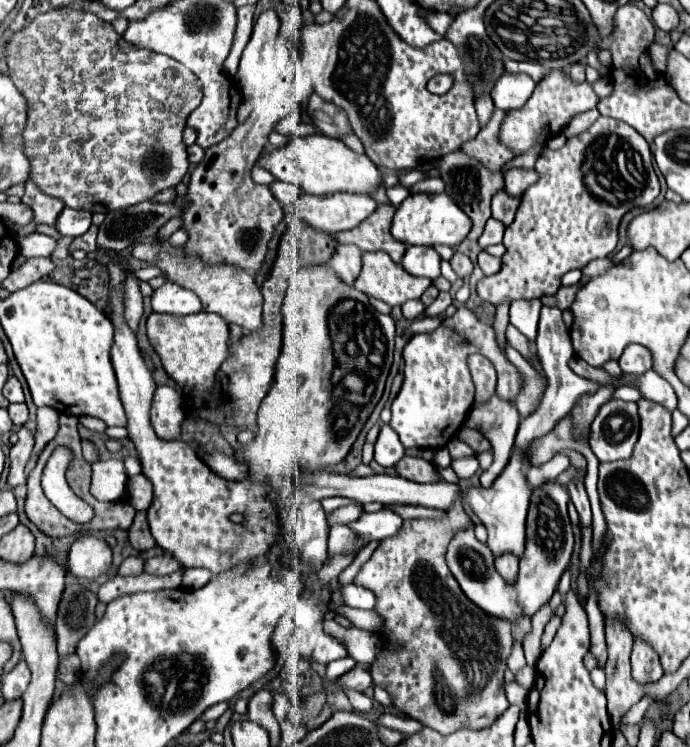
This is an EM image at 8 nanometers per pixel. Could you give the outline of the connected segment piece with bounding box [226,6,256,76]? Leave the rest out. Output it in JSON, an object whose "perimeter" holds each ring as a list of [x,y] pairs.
{"perimeter":[[[242,6],[242,8],[238,8],[236,38],[234,38],[234,46],[232,46],[230,58],[228,58],[228,62],[226,62],[226,72],[230,72],[230,76],[236,74],[242,52],[252,36],[254,10],[256,10],[256,6]]]}

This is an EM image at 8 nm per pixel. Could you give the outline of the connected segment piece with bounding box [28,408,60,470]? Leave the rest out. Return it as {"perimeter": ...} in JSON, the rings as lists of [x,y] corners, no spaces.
{"perimeter":[[[38,408],[38,432],[36,432],[36,448],[32,452],[32,458],[28,462],[28,470],[34,468],[38,454],[42,452],[42,448],[48,444],[48,440],[52,440],[60,428],[58,424],[60,414],[54,408]]]}

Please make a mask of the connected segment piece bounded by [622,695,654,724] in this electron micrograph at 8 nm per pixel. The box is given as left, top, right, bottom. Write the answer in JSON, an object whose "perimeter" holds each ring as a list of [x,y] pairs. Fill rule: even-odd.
{"perimeter":[[[648,695],[644,696],[634,707],[632,707],[625,715],[622,720],[623,724],[637,724],[639,723],[646,710],[654,701]]]}

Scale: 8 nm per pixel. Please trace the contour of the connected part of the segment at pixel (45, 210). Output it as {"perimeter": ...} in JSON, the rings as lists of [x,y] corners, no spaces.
{"perimeter":[[[30,178],[26,180],[26,194],[24,194],[22,202],[28,204],[28,206],[34,210],[34,222],[28,224],[28,228],[16,228],[18,236],[26,236],[26,234],[34,232],[34,228],[36,228],[38,224],[50,224],[50,226],[54,226],[56,216],[58,216],[58,214],[62,212],[62,208],[64,208],[64,202],[60,202],[60,200],[54,198],[54,196],[44,194],[36,184],[32,184]]]}

